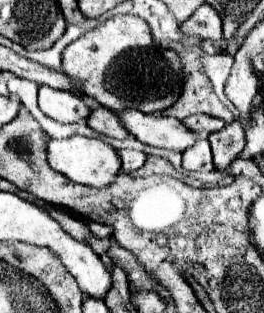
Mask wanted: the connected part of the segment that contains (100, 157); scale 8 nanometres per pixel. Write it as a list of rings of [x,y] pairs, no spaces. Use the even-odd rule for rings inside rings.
[[[72,135],[68,139],[48,137],[46,153],[48,153],[48,163],[54,171],[66,175],[70,181],[80,183],[80,185],[106,187],[120,171],[120,157],[116,149],[104,143],[102,139],[90,139],[90,137],[80,137],[80,135]]]

